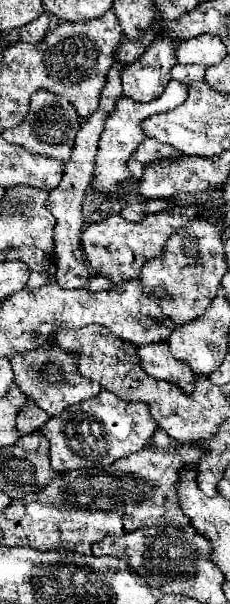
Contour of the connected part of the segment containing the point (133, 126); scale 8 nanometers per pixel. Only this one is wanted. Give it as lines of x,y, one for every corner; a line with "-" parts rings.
174,79
168,83
166,91
158,99
154,99
154,103
130,103
130,99
120,97
118,103
114,105
114,111
110,113
110,119
106,119
106,127
98,141
98,153
96,153
96,165
94,165
90,189
104,195
106,199
120,199
122,195
126,195
126,191
128,191
126,183
132,181
132,173
126,167
126,161
132,153
136,153
138,145
146,139
140,123
154,113
164,113
164,111
170,111
170,109
182,105
186,101
186,97
188,97
186,83
174,81

